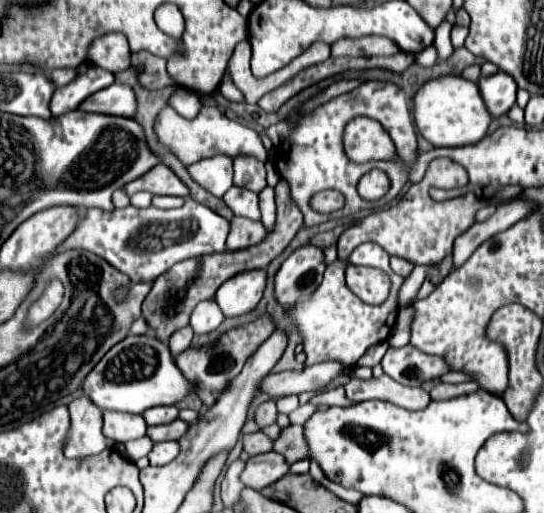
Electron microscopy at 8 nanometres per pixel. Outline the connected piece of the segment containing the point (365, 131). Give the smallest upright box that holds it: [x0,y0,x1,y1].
[343,118,398,163]

